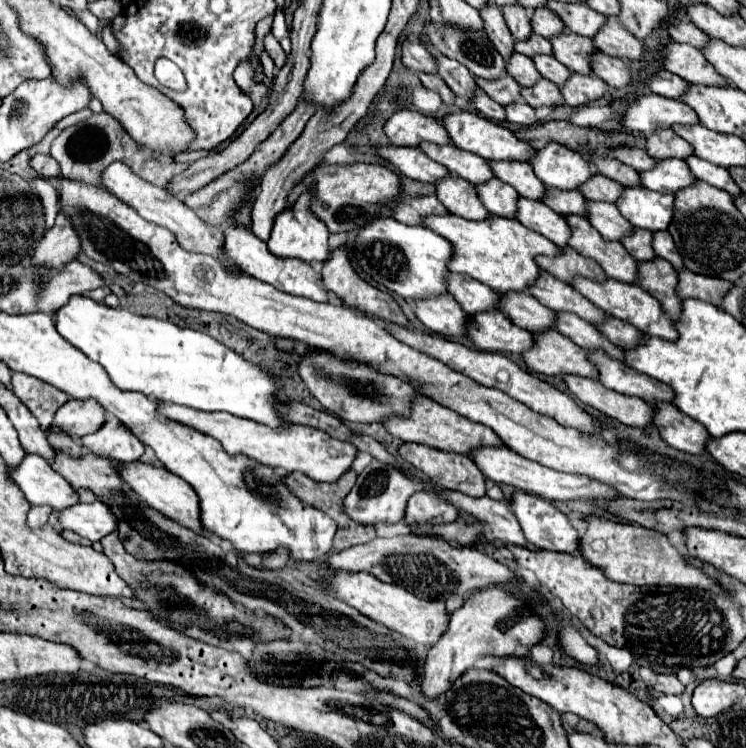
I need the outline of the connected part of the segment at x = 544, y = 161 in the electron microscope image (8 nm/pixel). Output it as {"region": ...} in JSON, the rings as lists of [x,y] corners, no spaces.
{"region":[[[549,143],[539,149],[531,161],[537,177],[547,187],[557,187],[565,191],[579,189],[593,175],[589,169],[589,161],[559,143]]]}

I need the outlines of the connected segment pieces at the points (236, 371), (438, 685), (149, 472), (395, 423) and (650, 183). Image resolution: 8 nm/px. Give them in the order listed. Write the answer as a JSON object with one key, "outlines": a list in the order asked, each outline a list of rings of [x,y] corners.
{"outlines":[[[[73,295],[63,307],[55,311],[55,325],[63,339],[81,349],[91,361],[99,363],[109,373],[109,379],[121,389],[139,391],[157,401],[177,403],[199,411],[225,411],[235,417],[245,417],[269,427],[285,425],[285,421],[277,415],[275,401],[279,399],[279,393],[273,379],[259,365],[245,361],[233,349],[217,343],[205,333],[183,329],[155,317],[141,317],[129,313],[127,309],[113,309],[83,295]]],[[[489,587],[485,591],[475,591],[463,607],[455,609],[449,617],[449,629],[431,647],[425,661],[425,675],[421,689],[429,699],[443,695],[453,681],[475,667],[479,659],[485,657],[505,657],[513,655],[517,649],[531,649],[543,639],[543,621],[533,617],[523,599],[517,599],[501,587]]],[[[117,463],[119,465],[119,473],[123,477],[123,481],[145,501],[149,503],[153,509],[157,509],[159,513],[165,513],[165,517],[173,517],[173,521],[179,521],[179,525],[185,525],[187,529],[197,531],[197,535],[205,535],[211,537],[213,533],[205,533],[205,529],[201,529],[201,509],[199,509],[199,501],[197,501],[197,493],[191,485],[187,485],[187,481],[181,481],[181,477],[169,473],[163,467],[153,467],[153,465],[145,465],[145,463]]],[[[419,397],[413,403],[413,415],[409,419],[401,419],[401,417],[391,417],[383,423],[387,427],[387,431],[395,437],[399,437],[401,441],[411,441],[411,443],[421,443],[421,445],[429,445],[441,451],[453,451],[453,453],[463,453],[469,457],[469,449],[475,449],[477,445],[505,445],[501,441],[501,437],[497,437],[497,433],[491,433],[491,429],[487,425],[477,425],[473,421],[469,421],[467,417],[461,417],[459,413],[441,407],[439,403],[427,399],[427,397]]],[[[681,159],[657,161],[655,169],[641,173],[641,185],[645,189],[659,191],[659,193],[671,193],[671,195],[693,185],[695,181],[697,177],[693,177],[689,167]]]]}

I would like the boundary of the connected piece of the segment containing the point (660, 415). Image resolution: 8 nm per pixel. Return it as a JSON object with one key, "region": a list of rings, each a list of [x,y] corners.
{"region":[[[659,403],[655,409],[655,427],[661,437],[675,449],[701,455],[707,453],[707,441],[711,439],[697,421],[685,417],[673,403]]]}

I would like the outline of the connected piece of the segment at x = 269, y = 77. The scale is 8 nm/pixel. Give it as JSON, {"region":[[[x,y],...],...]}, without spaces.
{"region":[[[263,53],[263,57],[261,57],[261,65],[263,65],[263,83],[265,85],[271,85],[273,83],[273,61],[269,59],[269,55],[267,53]]]}

